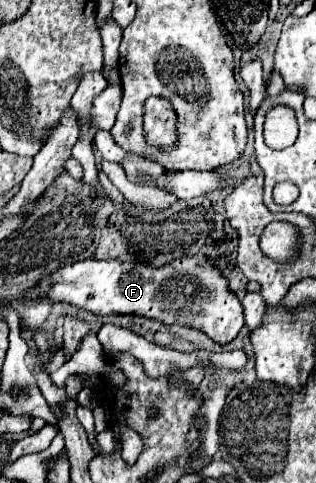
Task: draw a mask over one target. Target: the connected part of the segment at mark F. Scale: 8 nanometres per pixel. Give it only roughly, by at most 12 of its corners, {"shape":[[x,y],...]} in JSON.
{"shape":[[205,256],[89,258],[19,296],[235,340],[243,306]]}

